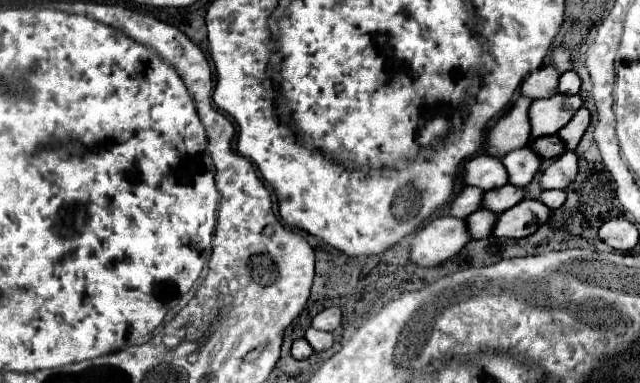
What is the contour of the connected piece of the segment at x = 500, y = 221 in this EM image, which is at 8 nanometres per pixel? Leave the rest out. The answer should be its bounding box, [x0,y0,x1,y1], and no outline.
[493,199,551,239]

